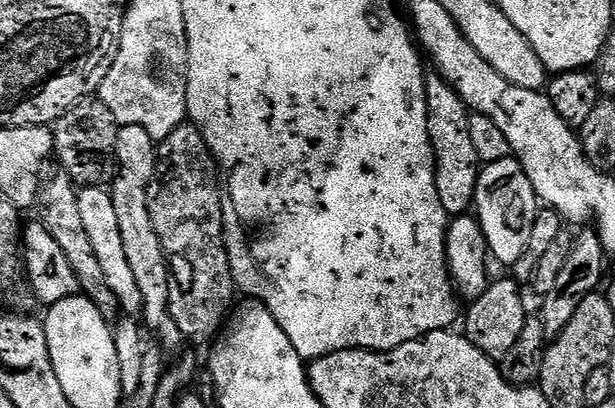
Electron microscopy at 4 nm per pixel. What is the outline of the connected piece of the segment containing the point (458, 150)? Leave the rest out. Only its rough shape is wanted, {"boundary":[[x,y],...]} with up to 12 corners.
{"boundary":[[427,76],[436,184],[450,217],[476,202],[482,170],[468,106]]}

